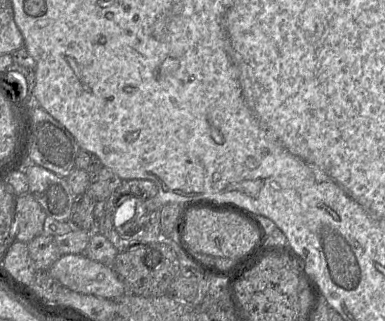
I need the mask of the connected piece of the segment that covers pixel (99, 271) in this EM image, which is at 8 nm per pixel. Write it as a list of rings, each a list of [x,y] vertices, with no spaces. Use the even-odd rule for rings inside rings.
[[[64,254],[48,269],[68,289],[106,299],[119,299],[126,287],[111,266],[82,254]]]

